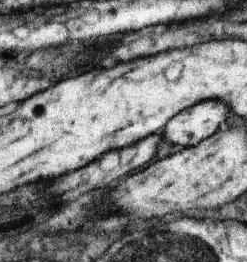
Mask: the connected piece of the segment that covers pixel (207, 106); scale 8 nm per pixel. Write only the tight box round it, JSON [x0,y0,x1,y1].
[163,101,227,147]

